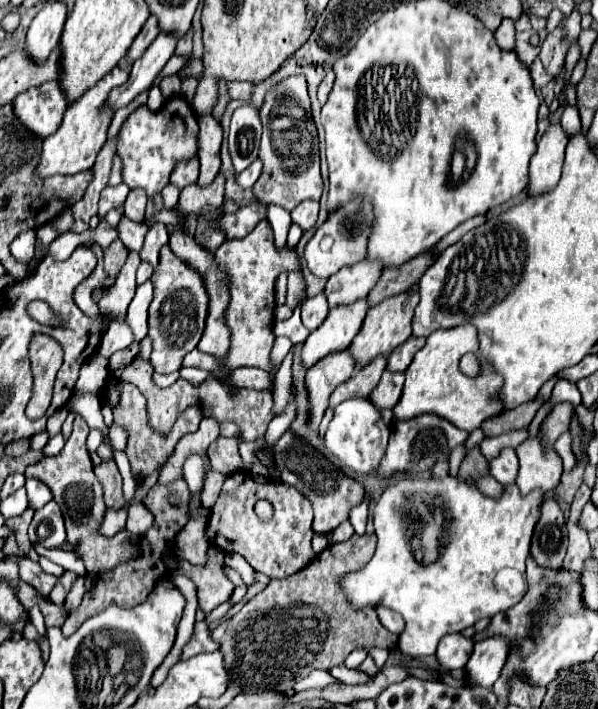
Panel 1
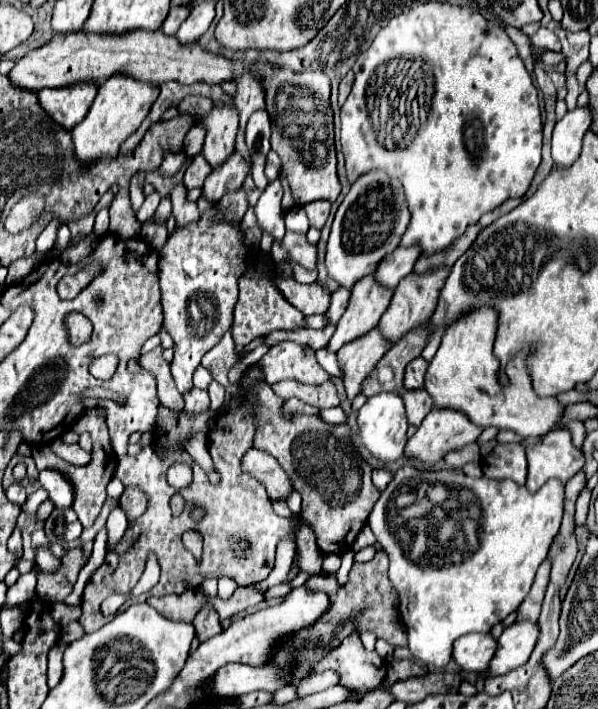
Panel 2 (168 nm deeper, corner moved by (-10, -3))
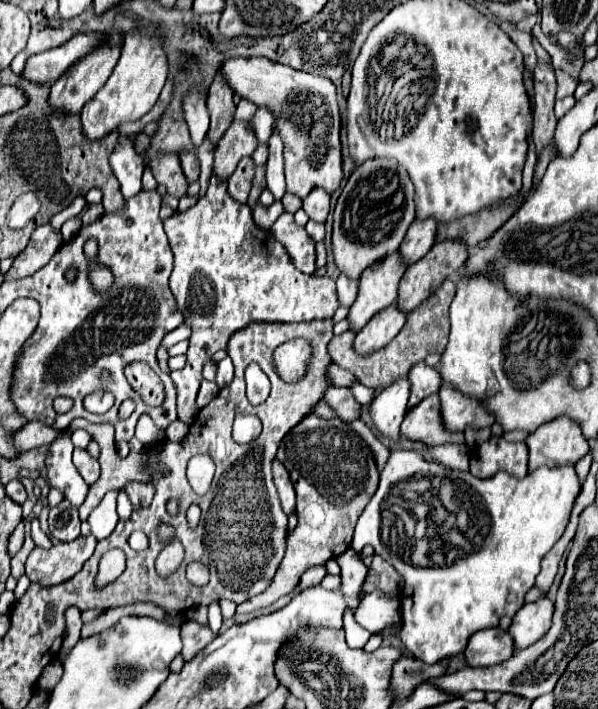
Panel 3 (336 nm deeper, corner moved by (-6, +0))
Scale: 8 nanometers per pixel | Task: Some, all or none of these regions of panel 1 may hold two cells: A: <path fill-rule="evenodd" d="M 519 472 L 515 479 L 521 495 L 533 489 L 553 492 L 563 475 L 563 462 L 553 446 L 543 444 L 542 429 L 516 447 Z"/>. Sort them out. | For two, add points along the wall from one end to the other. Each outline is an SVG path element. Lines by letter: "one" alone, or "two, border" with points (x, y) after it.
A: one

